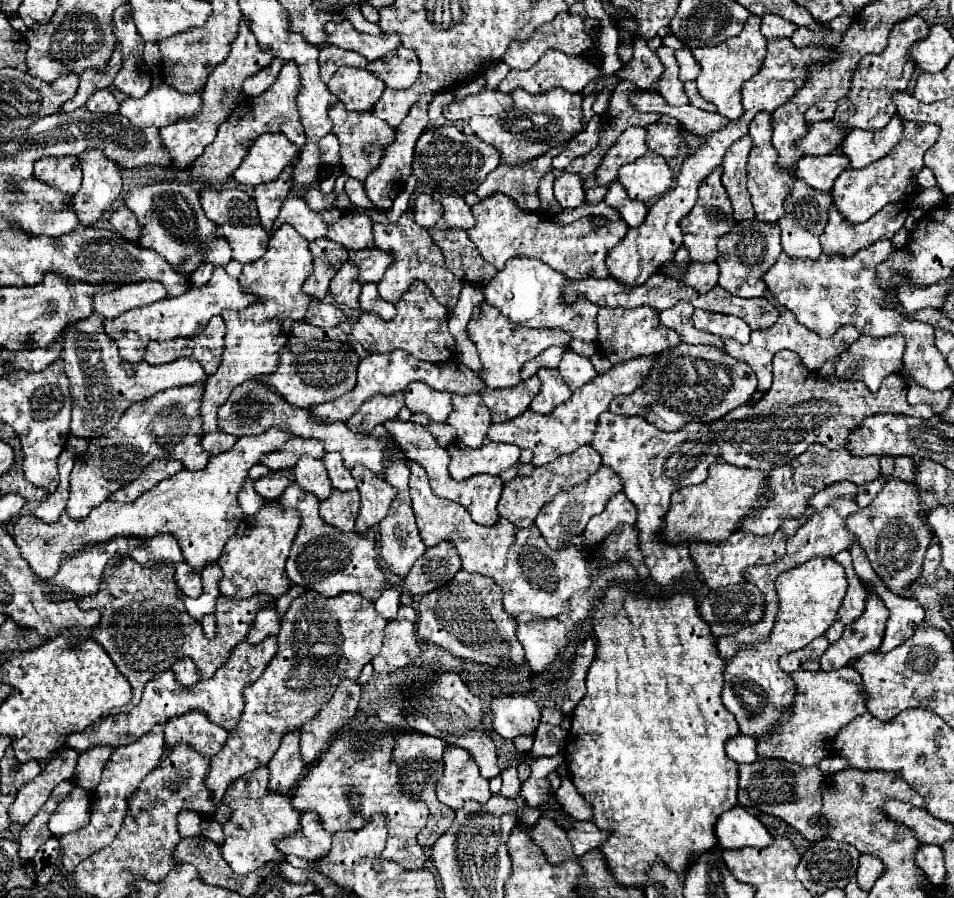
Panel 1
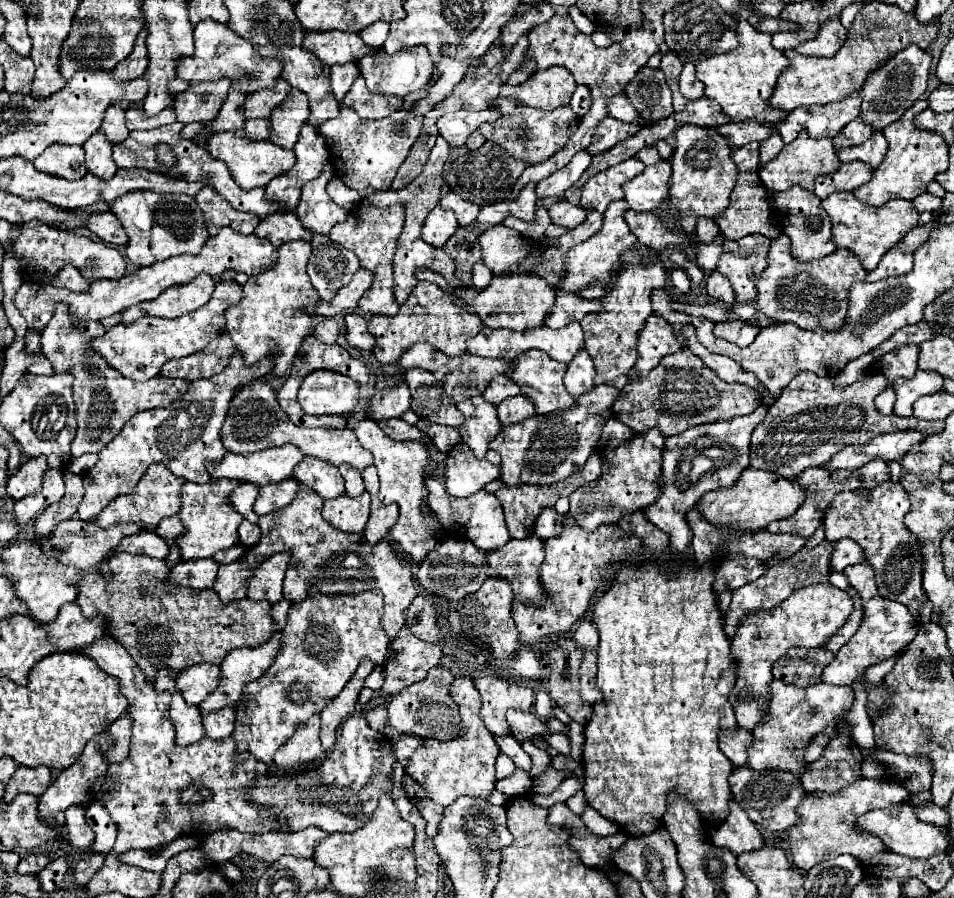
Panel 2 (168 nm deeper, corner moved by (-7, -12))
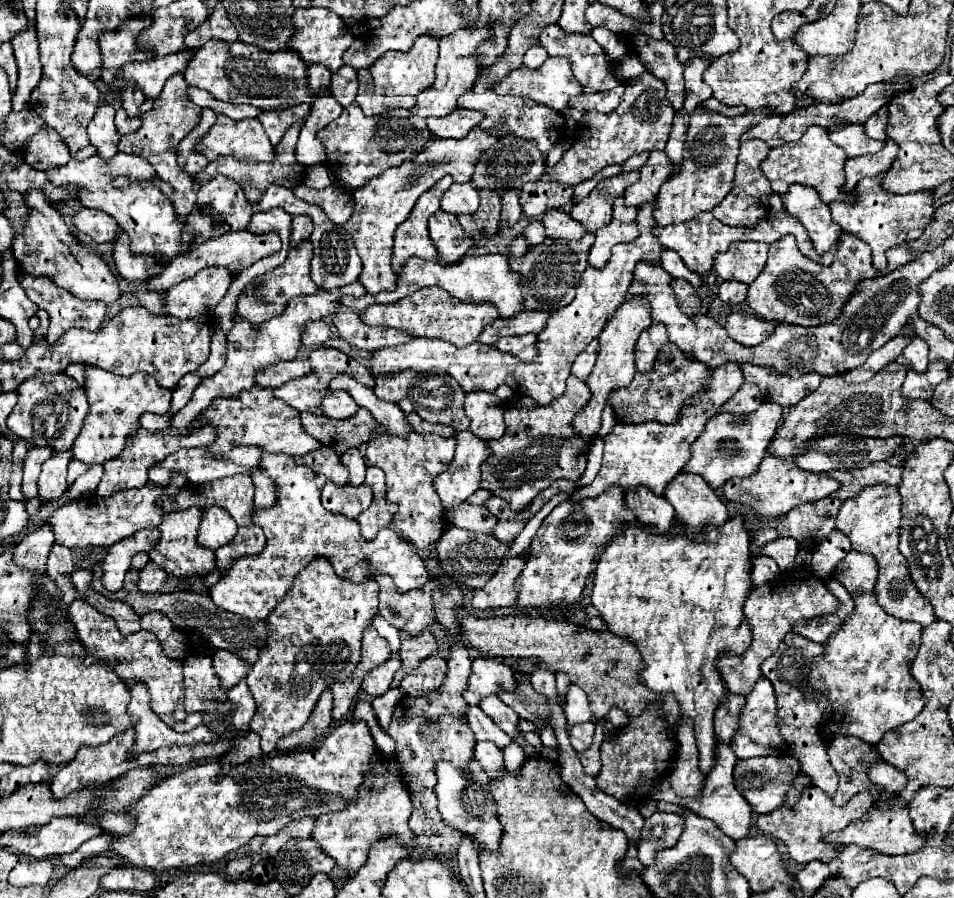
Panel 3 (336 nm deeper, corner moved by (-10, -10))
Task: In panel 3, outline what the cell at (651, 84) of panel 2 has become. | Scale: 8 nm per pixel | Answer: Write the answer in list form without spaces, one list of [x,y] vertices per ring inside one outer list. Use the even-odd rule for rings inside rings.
[[[644,72],[624,82],[624,88],[626,90],[620,98],[620,106],[614,112],[582,114],[582,118],[576,124],[572,146],[564,152],[562,160],[552,170],[548,170],[550,180],[576,186],[584,180],[590,180],[604,166],[624,164],[630,156],[640,152],[664,150],[672,128],[672,118],[676,114],[666,98],[666,86],[650,72]]]

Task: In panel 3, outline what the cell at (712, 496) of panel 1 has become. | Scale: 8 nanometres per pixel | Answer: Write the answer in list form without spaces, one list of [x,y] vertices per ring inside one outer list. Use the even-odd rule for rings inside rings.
[[[766,456],[760,464],[760,468],[750,478],[734,478],[724,484],[724,496],[726,500],[732,500],[736,504],[744,504],[754,508],[762,516],[782,516],[788,514],[794,506],[816,502],[824,496],[830,496],[840,488],[840,482],[830,478],[828,474],[814,474],[798,468],[794,462],[780,462],[780,458]]]

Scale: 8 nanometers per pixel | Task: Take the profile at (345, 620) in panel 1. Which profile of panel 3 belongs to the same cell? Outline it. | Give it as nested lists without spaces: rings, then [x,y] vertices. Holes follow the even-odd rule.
[[[314,558],[292,582],[288,594],[278,602],[278,606],[266,618],[268,638],[266,646],[258,650],[258,662],[248,672],[248,688],[256,700],[256,714],[250,722],[250,730],[254,730],[262,742],[262,752],[268,754],[276,748],[280,736],[290,734],[302,728],[314,710],[318,696],[330,688],[334,682],[342,682],[350,678],[358,660],[360,660],[360,642],[364,628],[368,626],[368,618],[372,620],[378,612],[378,582],[344,582],[334,574],[330,560]]]

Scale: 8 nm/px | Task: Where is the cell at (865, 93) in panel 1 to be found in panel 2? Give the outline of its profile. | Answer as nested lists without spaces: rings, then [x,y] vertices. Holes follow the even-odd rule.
[[[909,44],[907,48],[899,50],[893,56],[893,60],[887,60],[881,68],[871,72],[871,76],[867,76],[863,88],[859,90],[859,96],[863,98],[861,104],[863,122],[873,124],[873,130],[883,130],[885,126],[899,120],[915,100],[923,98],[927,90],[927,76],[929,76],[931,62],[933,56],[929,50],[923,50],[917,44]]]

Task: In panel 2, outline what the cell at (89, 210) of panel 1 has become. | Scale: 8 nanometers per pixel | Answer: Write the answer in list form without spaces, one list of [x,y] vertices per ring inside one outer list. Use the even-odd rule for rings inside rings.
[[[95,132],[95,136],[91,136],[83,144],[87,172],[97,176],[99,180],[111,180],[111,176],[115,176],[117,172],[117,166],[111,158],[111,146],[113,144],[103,136],[103,132]]]

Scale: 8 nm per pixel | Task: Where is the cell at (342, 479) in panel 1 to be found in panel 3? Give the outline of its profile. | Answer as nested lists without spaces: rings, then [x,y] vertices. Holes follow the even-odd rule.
[[[352,448],[352,450],[346,450],[340,458],[342,458],[342,464],[350,470],[350,484],[352,484],[352,486],[364,484],[366,462],[364,462],[362,454],[360,454],[356,448]]]

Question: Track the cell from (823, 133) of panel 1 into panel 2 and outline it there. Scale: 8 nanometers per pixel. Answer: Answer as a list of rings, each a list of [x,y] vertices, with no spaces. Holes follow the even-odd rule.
[[[855,118],[851,124],[847,124],[839,132],[839,136],[851,140],[851,144],[863,144],[871,134],[873,134],[873,128],[869,124],[865,124],[861,118]]]

